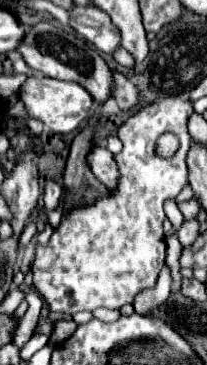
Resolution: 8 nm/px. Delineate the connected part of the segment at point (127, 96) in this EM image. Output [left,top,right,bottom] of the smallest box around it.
[113,73,141,111]

